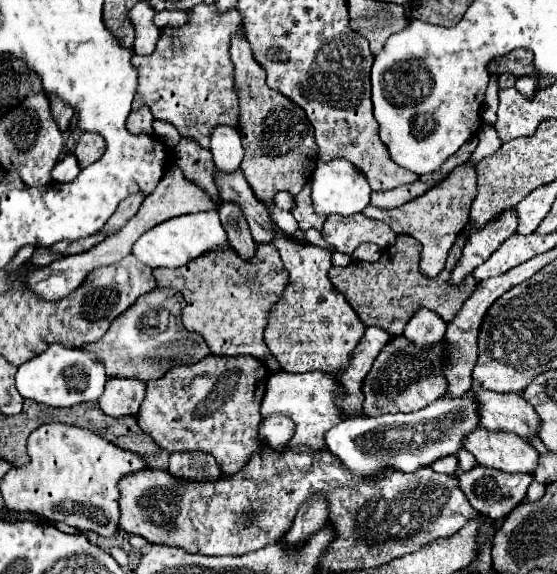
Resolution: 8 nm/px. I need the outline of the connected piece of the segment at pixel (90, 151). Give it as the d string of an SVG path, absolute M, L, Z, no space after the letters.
M84 132L76 146L76 158L80 162L80 168L86 168L88 164L96 162L104 154L104 150L106 150L106 142L102 136Z

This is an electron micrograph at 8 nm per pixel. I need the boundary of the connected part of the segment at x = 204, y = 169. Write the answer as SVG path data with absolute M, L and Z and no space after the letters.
M180 140L176 146L178 166L184 172L184 178L196 186L200 186L216 204L222 204L218 194L218 186L214 182L214 164L212 154L204 148L196 148L196 144L188 144L188 140Z

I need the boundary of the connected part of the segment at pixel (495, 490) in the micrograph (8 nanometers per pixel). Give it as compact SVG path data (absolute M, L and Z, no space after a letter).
M476 464L472 470L462 472L458 478L460 478L460 488L466 494L472 508L478 510L480 514L486 514L486 516L498 520L498 522L504 520L508 516L508 512L512 512L526 498L526 490L532 482L530 474L508 474L508 472L488 468L482 464Z

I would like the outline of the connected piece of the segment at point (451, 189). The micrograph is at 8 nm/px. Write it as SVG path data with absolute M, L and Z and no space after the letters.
M458 166L452 176L446 176L444 182L428 190L426 194L406 202L404 206L392 208L392 210L382 210L374 206L366 206L362 210L364 216L376 218L386 222L396 234L408 234L416 238L422 244L422 272L426 276L438 276L444 270L444 262L448 256L448 250L452 248L456 236L462 232L462 228L468 224L468 214L470 214L470 204L476 198L476 174L474 166Z

